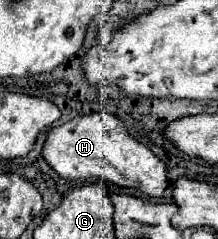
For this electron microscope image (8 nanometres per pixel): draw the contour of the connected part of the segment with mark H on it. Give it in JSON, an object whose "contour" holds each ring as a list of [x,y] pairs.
{"contour":[[[105,110],[75,116],[73,120],[51,128],[45,134],[43,156],[51,168],[67,180],[105,180],[151,198],[161,198],[167,188],[165,164],[147,146],[129,136],[121,118]]]}

